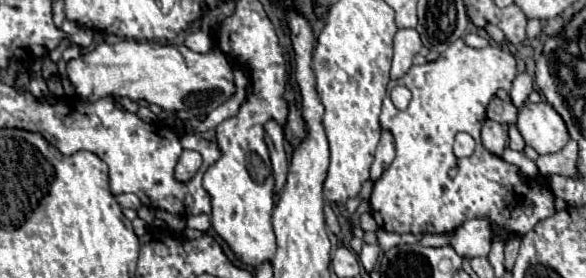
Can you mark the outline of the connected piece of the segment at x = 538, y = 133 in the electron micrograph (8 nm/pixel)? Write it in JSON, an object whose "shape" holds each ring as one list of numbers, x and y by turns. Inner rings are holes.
{"shape":[[525,102,517,114,517,128,527,146,531,146,537,154,559,152,569,142,565,122,547,102]]}

